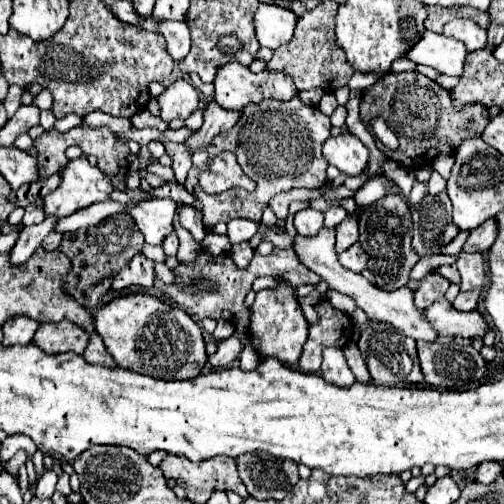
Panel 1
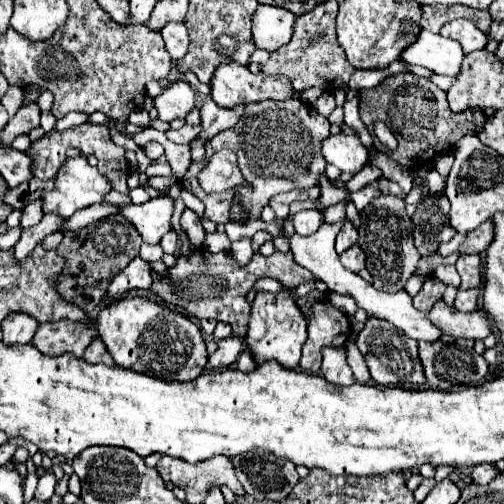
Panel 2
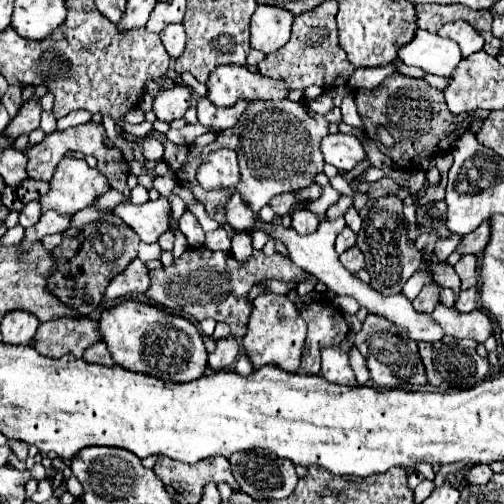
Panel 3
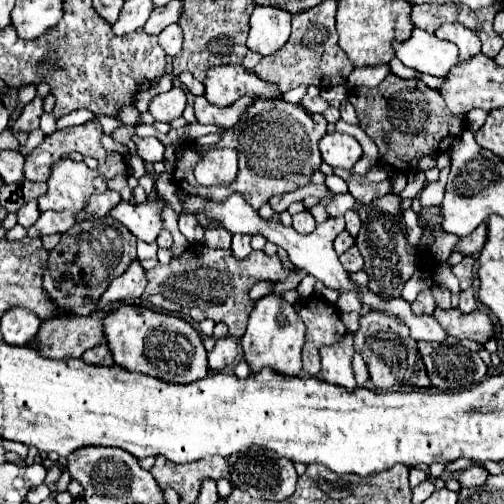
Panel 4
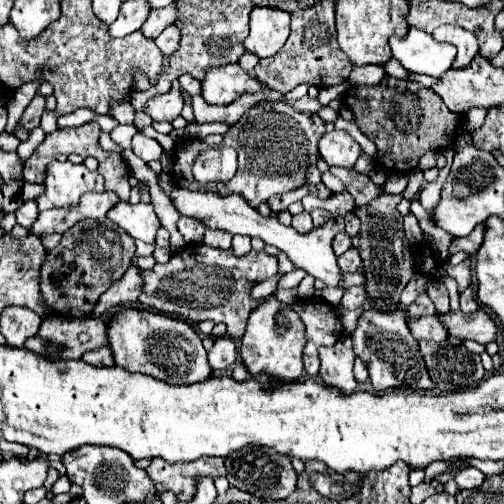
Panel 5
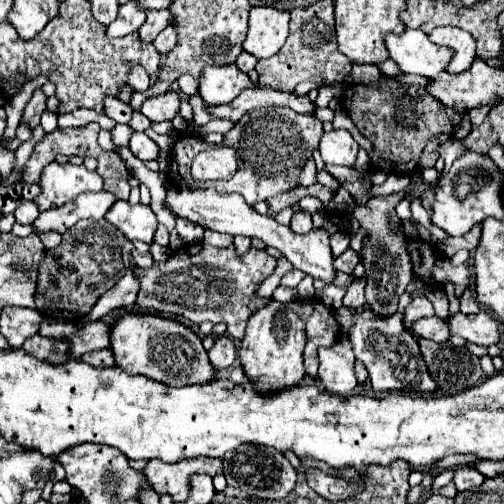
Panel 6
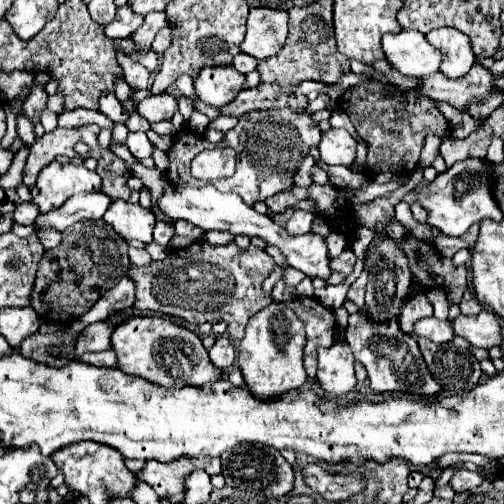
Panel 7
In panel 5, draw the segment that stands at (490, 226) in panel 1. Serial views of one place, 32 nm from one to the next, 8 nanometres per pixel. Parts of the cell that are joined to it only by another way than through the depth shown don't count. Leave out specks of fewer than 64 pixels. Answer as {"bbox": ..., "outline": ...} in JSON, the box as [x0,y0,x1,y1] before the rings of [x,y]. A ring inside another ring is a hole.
{"bbox":[448,224,484,254],"outline":[[[484,224],[476,226],[476,228],[474,228],[468,236],[464,236],[464,238],[454,238],[452,244],[450,244],[450,248],[448,248],[448,252],[450,252],[450,254],[456,254],[456,252],[464,250],[464,252],[468,252],[468,254],[476,254],[476,250],[478,250],[480,244],[482,244],[482,238],[484,238]]]}

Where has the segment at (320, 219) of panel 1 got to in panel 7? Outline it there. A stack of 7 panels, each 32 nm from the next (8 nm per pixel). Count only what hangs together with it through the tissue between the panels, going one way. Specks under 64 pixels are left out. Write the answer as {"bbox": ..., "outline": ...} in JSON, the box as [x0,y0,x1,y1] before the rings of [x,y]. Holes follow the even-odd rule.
{"bbox":[282,210,314,236],"outline":[[[294,210],[294,214],[282,226],[284,226],[284,230],[290,236],[302,236],[302,234],[308,234],[310,232],[312,220],[314,220],[314,214],[312,212],[308,212],[308,210]]]}

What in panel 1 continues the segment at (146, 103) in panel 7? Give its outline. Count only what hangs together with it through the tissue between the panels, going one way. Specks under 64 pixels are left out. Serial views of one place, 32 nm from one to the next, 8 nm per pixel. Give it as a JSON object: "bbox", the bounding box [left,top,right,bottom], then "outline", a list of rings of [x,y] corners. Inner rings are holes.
{"bbox":[158,80,198,122],"outline":[[[176,80],[158,98],[160,118],[170,122],[174,118],[186,120],[198,108],[198,90],[188,80]]]}

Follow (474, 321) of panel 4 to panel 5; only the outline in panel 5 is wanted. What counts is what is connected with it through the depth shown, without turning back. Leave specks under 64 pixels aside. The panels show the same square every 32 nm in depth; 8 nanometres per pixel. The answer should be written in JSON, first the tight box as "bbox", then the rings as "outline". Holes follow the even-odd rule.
{"bbox":[440,310,498,346],"outline":[[[460,310],[448,312],[446,316],[440,316],[440,320],[448,328],[450,336],[458,336],[462,340],[474,340],[484,346],[494,342],[498,334],[496,322],[484,310],[478,310],[474,314],[464,314]]]}

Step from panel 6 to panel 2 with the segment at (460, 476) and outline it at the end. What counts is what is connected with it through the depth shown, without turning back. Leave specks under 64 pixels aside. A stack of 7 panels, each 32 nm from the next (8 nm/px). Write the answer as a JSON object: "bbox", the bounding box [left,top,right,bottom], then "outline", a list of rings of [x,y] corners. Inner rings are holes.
{"bbox":[472,464,498,484],"outline":[[[480,464],[480,466],[476,466],[476,468],[472,468],[472,482],[474,484],[488,484],[494,476],[498,474],[498,470],[494,468],[494,466],[490,466],[490,464]]]}

